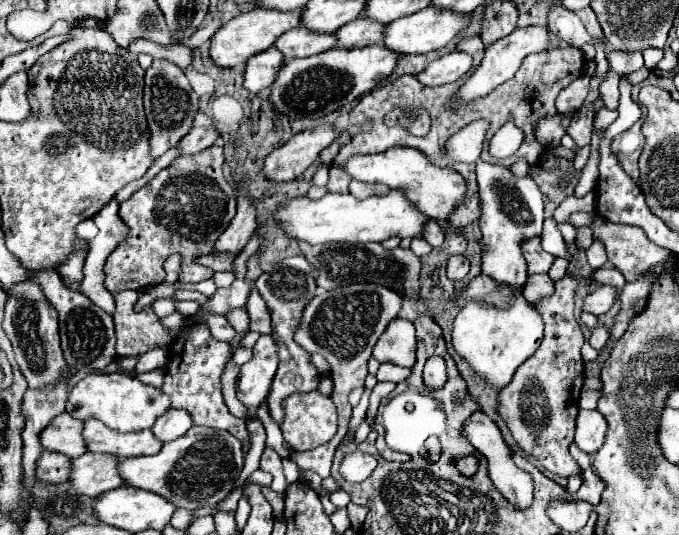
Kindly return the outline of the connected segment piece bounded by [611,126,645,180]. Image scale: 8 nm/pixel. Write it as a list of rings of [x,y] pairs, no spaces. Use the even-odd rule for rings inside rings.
[[[639,126],[629,128],[629,130],[623,132],[621,136],[617,136],[617,138],[613,140],[613,144],[611,144],[611,148],[613,148],[613,152],[619,156],[625,172],[627,172],[629,176],[633,176],[633,180],[639,178],[637,158],[639,158],[641,150],[643,150],[643,144],[645,144],[645,140],[643,140],[643,134],[641,134],[641,128],[639,128]]]

